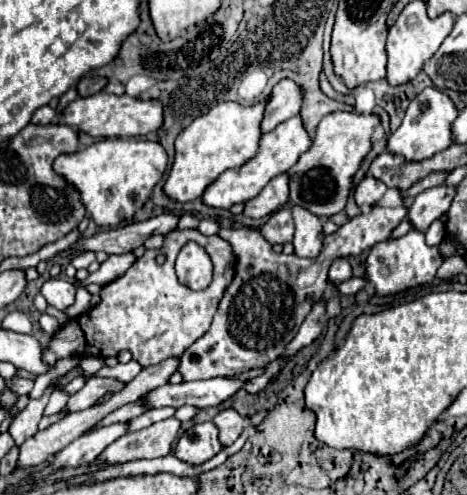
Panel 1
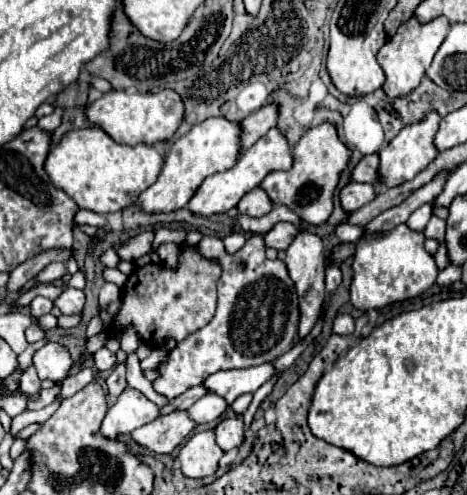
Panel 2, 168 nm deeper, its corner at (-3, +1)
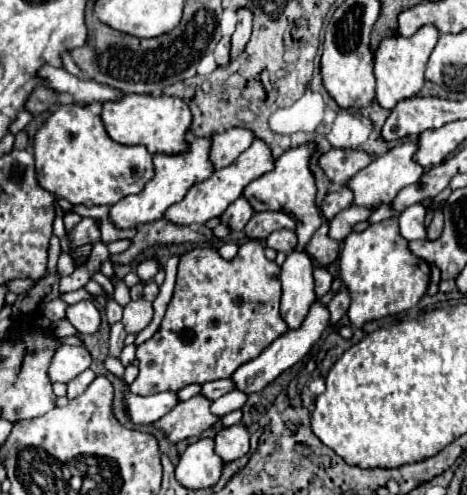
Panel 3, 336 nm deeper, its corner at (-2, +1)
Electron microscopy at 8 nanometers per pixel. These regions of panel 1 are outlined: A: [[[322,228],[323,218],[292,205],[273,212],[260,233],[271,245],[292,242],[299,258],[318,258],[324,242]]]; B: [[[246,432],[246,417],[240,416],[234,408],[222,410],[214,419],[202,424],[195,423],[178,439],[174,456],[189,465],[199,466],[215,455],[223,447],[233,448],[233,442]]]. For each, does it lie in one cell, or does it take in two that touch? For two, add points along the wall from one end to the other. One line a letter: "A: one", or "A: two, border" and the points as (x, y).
A: two, border (290, 206), (289, 209), (293, 221), (292, 241)
B: two, border (212, 420), (216, 427), (218, 441), (223, 446)

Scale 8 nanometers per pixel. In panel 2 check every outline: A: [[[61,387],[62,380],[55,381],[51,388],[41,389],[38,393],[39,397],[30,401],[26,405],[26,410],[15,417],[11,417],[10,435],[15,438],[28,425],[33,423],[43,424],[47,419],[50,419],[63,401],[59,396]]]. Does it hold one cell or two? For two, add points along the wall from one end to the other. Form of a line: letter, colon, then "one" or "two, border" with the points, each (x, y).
A: two, border (58, 396), (38, 410), (26, 410)

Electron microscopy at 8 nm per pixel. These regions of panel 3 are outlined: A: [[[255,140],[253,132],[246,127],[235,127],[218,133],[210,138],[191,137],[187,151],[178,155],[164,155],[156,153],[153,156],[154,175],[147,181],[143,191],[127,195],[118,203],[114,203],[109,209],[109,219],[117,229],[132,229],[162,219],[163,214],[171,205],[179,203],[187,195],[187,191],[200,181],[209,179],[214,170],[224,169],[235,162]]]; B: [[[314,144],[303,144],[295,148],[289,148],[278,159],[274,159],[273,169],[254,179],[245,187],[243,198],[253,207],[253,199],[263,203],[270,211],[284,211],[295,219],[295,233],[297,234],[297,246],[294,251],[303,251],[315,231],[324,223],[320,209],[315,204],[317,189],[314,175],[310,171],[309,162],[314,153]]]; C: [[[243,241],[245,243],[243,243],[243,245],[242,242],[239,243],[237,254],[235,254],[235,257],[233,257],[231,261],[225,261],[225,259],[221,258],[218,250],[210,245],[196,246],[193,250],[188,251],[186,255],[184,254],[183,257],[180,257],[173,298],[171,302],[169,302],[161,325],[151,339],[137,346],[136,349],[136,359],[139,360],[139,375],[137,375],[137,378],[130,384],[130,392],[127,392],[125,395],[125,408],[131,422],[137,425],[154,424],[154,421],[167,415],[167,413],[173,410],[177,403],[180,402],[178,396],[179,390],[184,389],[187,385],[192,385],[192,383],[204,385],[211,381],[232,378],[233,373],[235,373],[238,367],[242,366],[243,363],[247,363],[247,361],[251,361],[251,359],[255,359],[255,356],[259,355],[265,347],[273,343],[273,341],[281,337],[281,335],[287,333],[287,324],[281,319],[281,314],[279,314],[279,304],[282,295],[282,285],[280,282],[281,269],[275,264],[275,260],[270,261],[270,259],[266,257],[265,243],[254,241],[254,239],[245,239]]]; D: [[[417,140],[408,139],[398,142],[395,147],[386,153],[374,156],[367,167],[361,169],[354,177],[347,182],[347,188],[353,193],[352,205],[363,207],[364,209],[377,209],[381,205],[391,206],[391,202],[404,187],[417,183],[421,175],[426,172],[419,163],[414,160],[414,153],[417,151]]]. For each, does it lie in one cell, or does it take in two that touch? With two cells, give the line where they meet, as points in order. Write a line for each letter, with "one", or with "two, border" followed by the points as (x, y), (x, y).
A: two, border (210, 137), (209, 160), (214, 169)
B: one
C: two, border (178, 391), (162, 390), (147, 395), (129, 392)
D: one

